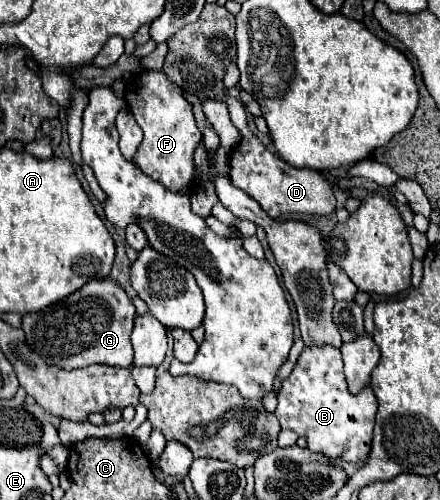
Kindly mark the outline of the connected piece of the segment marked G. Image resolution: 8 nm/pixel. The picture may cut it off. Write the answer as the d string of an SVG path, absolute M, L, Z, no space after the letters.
M106 277L88 281L72 295L38 313L24 315L22 329L26 333L26 343L50 365L58 365L62 369L78 369L94 363L132 367L134 353L130 333L134 327L134 317L136 309L130 297L116 281Z

